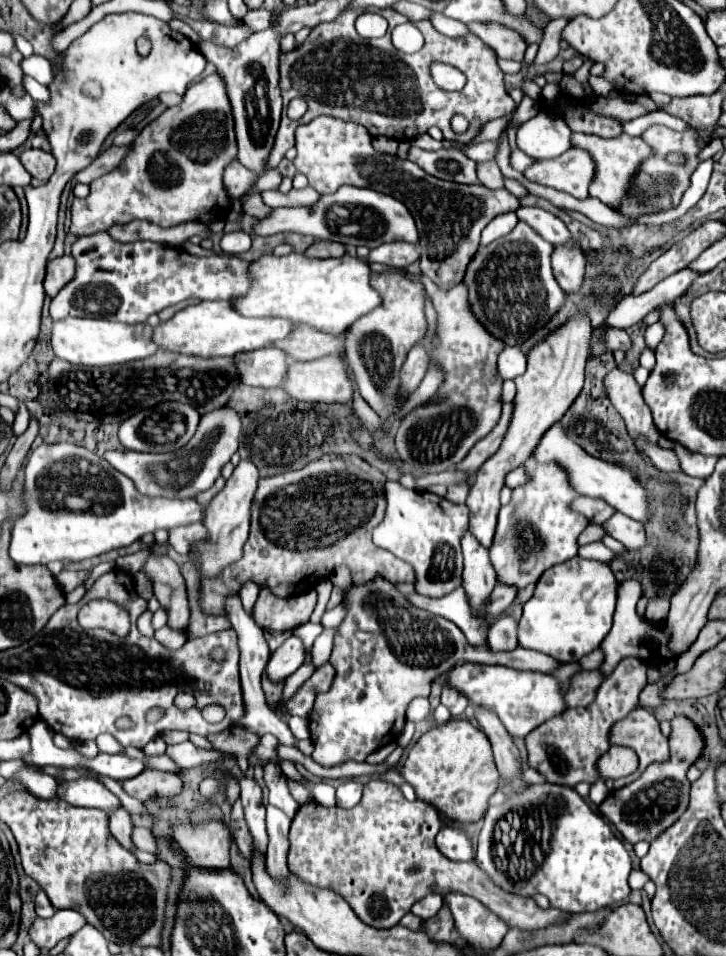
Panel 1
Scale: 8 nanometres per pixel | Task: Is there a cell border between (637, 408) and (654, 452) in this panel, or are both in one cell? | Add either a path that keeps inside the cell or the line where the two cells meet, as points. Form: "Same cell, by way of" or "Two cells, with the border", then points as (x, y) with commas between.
Two cells, with the border (635, 441), (644, 439), (646, 440), (646, 442), (648, 442), (648, 444), (653, 444), (656, 446), (659, 444)

